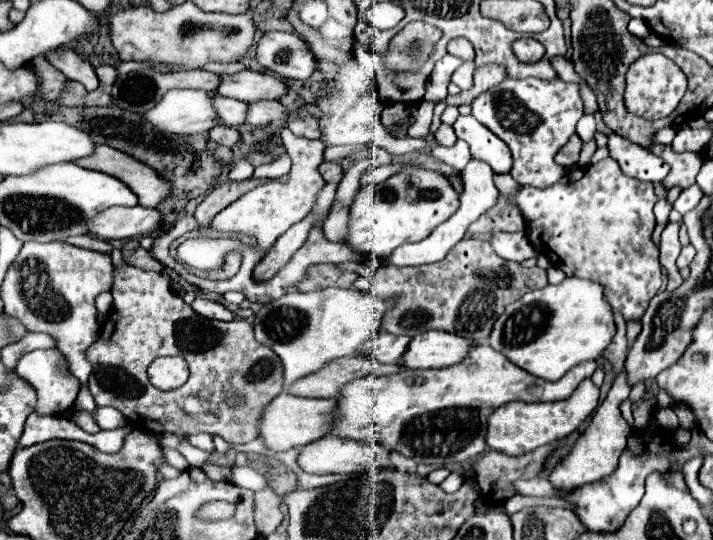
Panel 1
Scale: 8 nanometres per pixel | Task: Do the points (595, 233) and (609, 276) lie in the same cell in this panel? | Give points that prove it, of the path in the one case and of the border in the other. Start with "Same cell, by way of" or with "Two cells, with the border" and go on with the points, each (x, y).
Same cell, by way of (613, 276)

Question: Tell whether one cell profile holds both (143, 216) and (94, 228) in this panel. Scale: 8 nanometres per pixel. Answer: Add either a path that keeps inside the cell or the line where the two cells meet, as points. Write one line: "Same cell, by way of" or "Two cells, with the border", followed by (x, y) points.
Same cell, by way of (118, 221)

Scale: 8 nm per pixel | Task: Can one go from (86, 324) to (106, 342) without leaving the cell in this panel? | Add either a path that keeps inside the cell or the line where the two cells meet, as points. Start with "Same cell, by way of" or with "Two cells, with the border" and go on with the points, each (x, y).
Two cells, with the border (97, 407), (88, 388), (88, 378), (92, 371), (92, 365), (85, 357), (85, 353), (100, 335), (101, 323)

